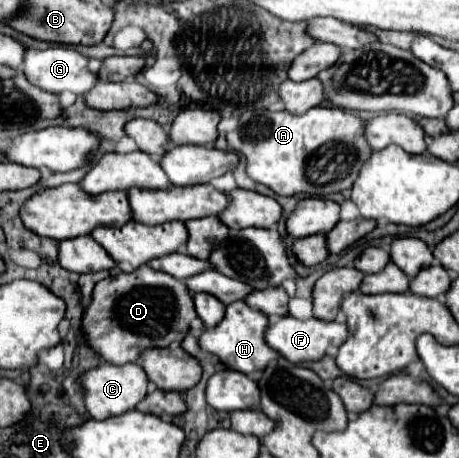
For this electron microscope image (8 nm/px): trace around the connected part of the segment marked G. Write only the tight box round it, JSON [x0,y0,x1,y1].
[23,48,97,96]

